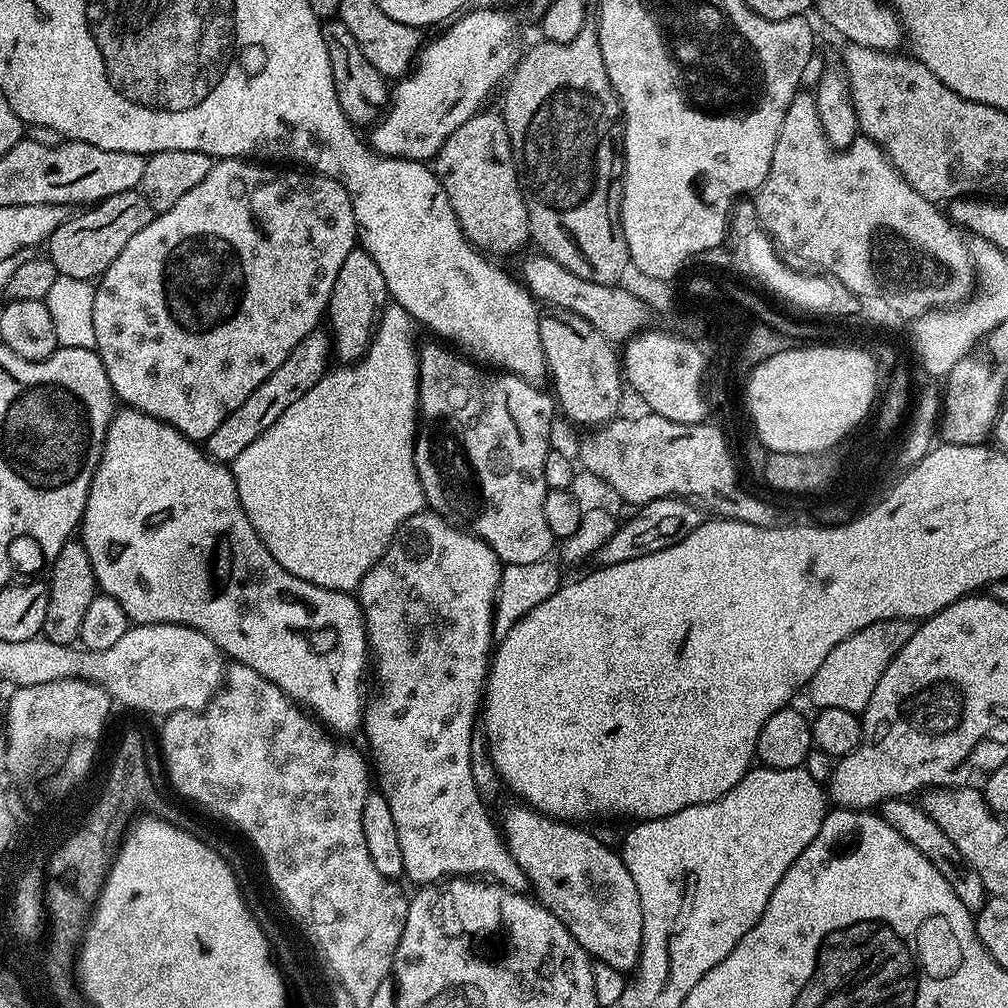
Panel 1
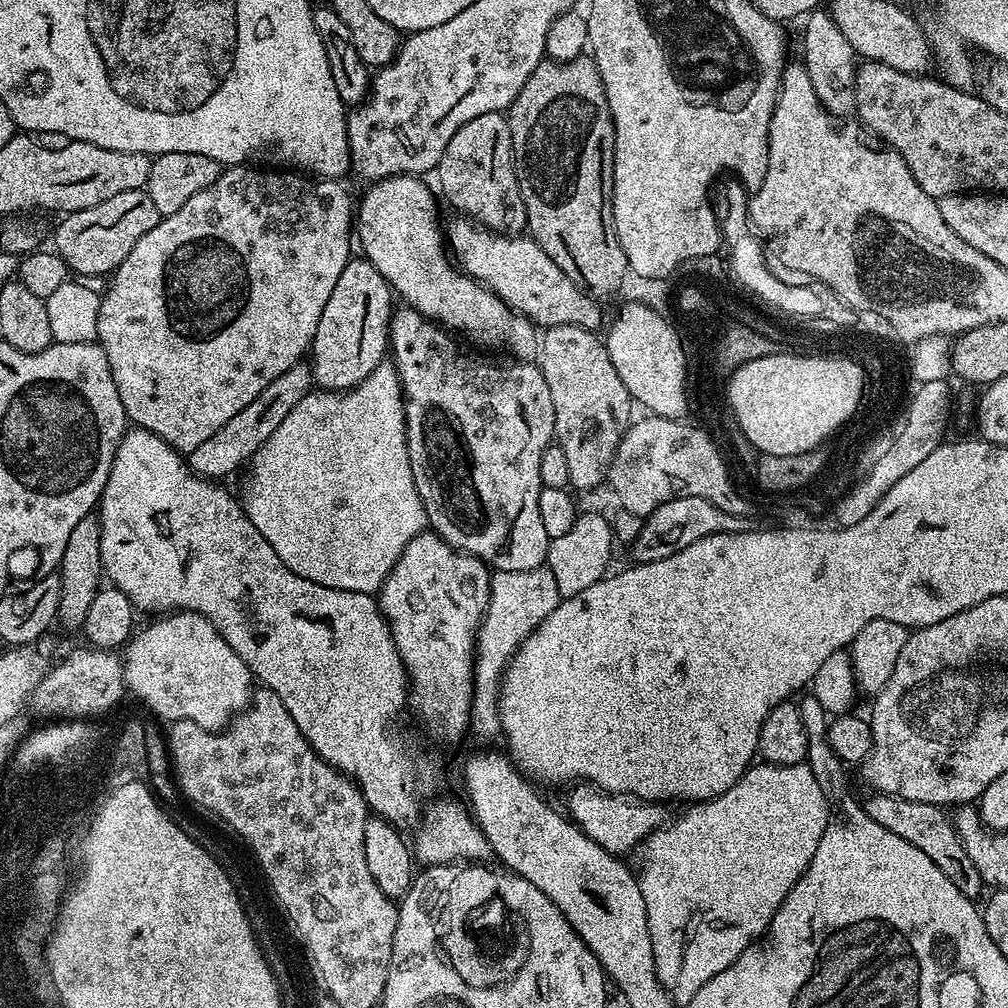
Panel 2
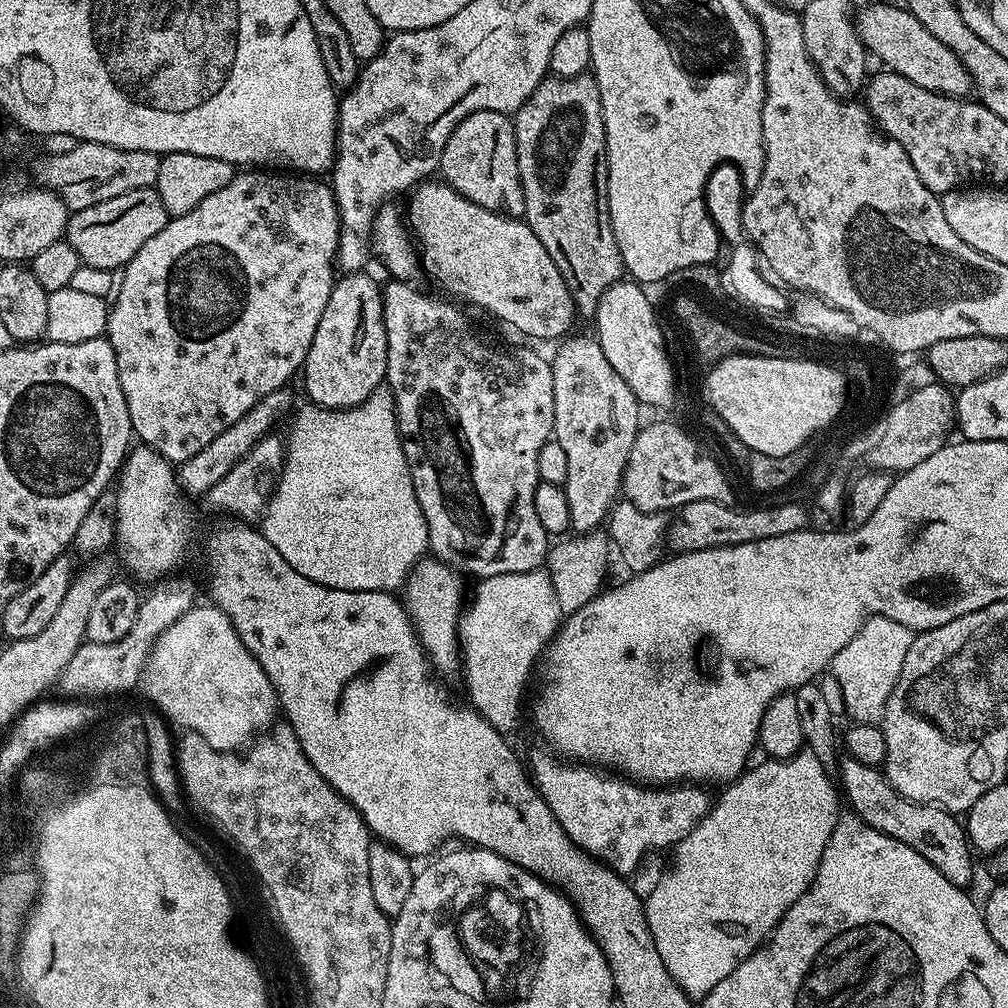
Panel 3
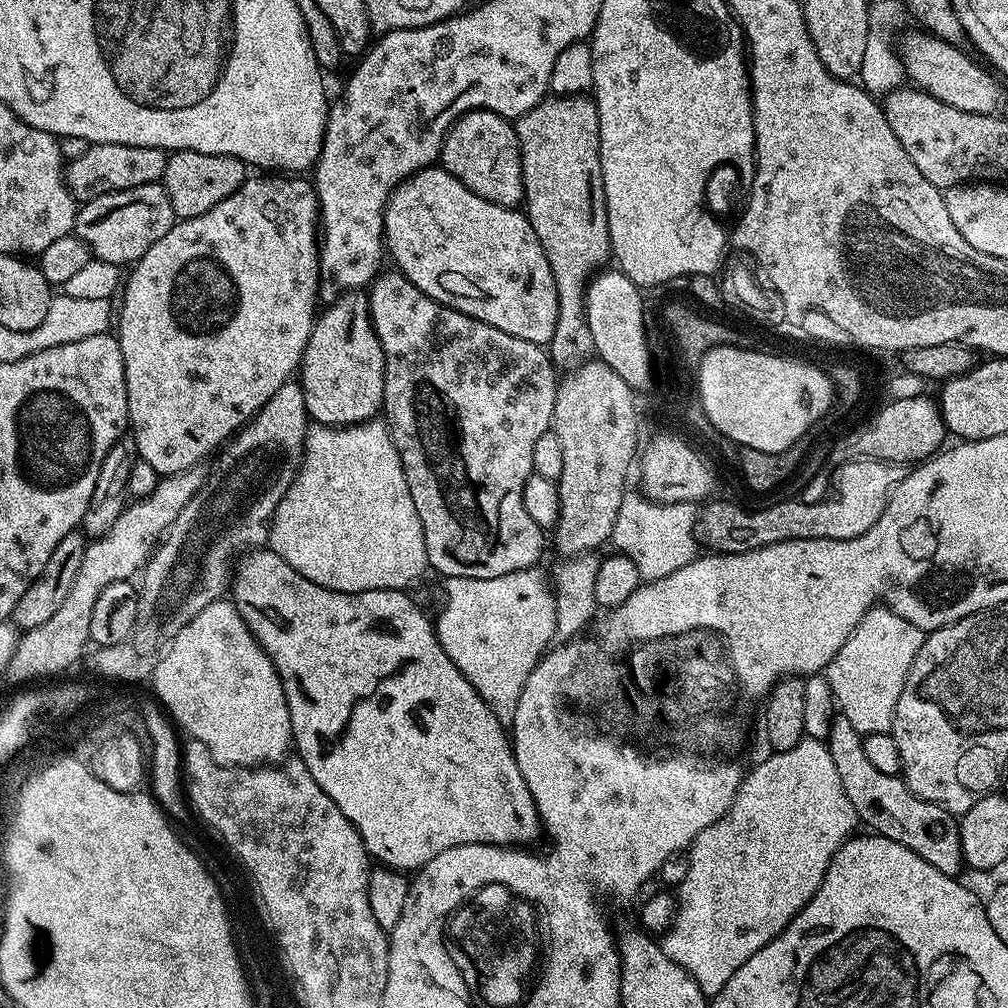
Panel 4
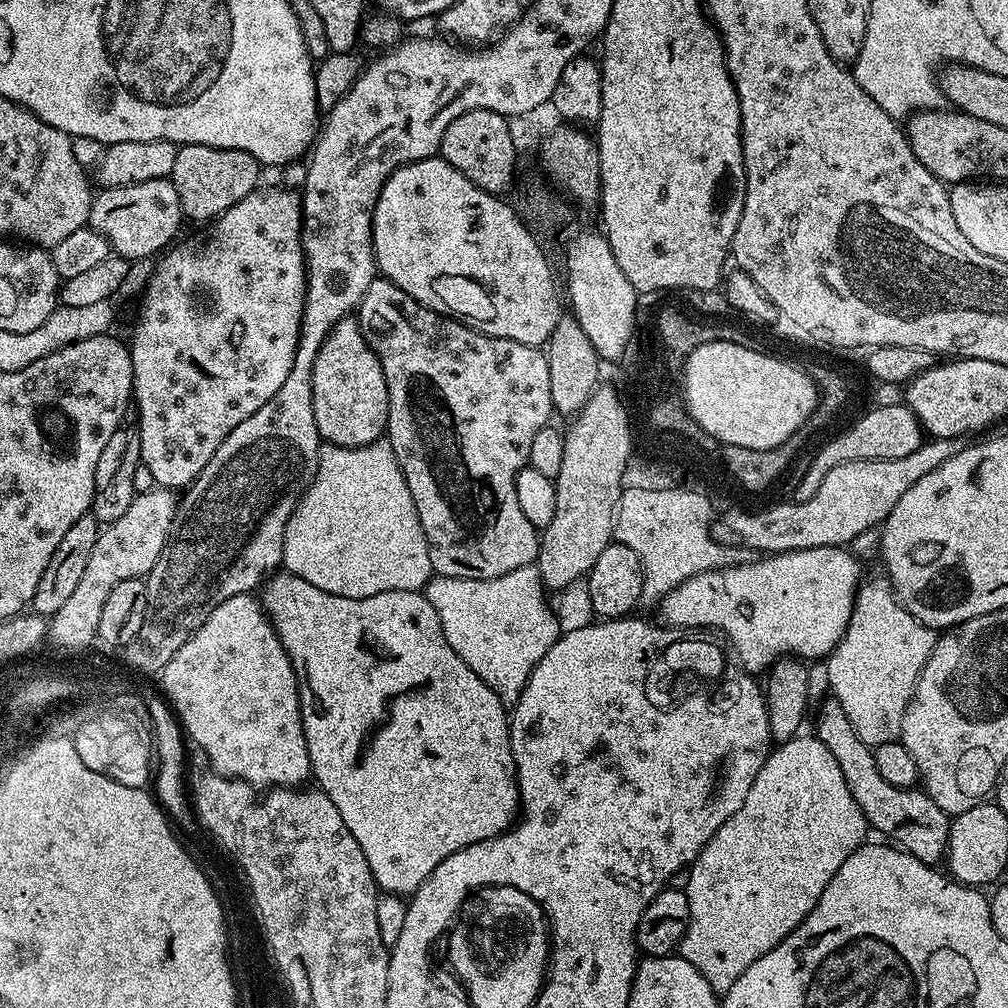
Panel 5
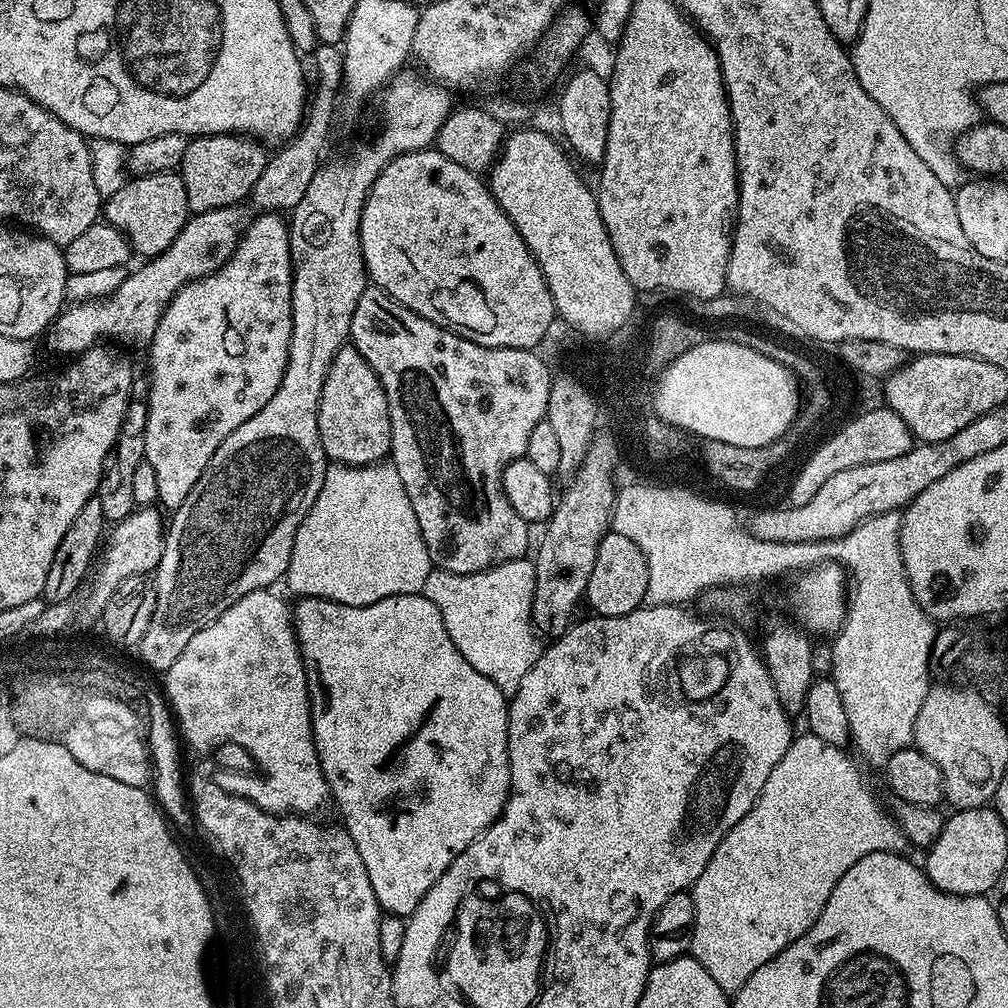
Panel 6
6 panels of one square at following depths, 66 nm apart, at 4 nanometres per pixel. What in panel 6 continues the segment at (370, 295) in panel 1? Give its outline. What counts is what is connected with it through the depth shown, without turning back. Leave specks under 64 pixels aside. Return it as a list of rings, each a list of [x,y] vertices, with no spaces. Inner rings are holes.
[[[345,346],[334,354],[334,362],[326,374],[326,382],[322,386],[322,398],[318,402],[318,434],[322,438],[324,452],[329,461],[349,466],[379,464],[392,451],[392,431],[390,430],[390,410],[386,402],[386,394],[378,374],[358,354],[358,350]]]

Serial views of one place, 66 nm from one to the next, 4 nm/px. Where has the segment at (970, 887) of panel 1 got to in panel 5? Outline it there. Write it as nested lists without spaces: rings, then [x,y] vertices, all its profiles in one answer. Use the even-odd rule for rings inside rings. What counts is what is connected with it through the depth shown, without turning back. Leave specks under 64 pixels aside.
[[[828,694],[819,701],[818,708],[820,713],[816,716],[814,735],[822,742],[822,746],[826,746],[826,750],[830,750],[830,754],[834,754],[850,794],[854,794],[854,800],[868,819],[869,829],[876,831],[877,828],[884,835],[881,837],[887,838],[895,847],[903,848],[914,858],[933,866],[939,865],[948,850],[952,825],[948,813],[943,812],[927,792],[916,788],[899,788],[878,774],[878,762],[874,762],[873,749],[862,742],[858,730],[850,722],[846,710],[842,710],[842,702],[838,702],[836,696]]]

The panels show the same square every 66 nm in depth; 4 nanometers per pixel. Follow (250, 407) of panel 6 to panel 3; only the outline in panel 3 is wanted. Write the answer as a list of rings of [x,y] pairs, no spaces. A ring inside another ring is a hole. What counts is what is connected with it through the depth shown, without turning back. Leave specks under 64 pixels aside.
[[[276,170],[237,171],[232,180],[226,182],[226,186],[222,186],[222,190],[210,194],[210,198],[202,198],[202,202],[198,202],[198,206],[194,206],[194,210],[190,210],[190,214],[171,217],[166,227],[158,230],[158,234],[154,234],[154,238],[150,238],[150,242],[146,242],[146,246],[142,246],[142,250],[138,250],[138,254],[134,254],[134,258],[130,258],[130,262],[124,265],[122,269],[124,277],[121,280],[119,277],[118,287],[115,289],[114,299],[111,301],[111,303],[113,302],[112,309],[107,309],[106,312],[108,317],[106,338],[110,342],[110,346],[114,346],[114,362],[118,362],[118,383],[122,386],[122,394],[126,394],[126,410],[130,410],[130,422],[132,423],[135,439],[143,447],[154,449],[169,464],[178,466],[182,462],[186,462],[186,458],[194,458],[194,454],[198,454],[198,450],[203,450],[205,446],[210,446],[210,442],[214,442],[214,438],[218,438],[218,434],[222,434],[222,430],[226,430],[226,426],[234,426],[234,422],[238,422],[238,418],[242,418],[242,414],[246,414],[246,410],[250,410],[250,406],[254,406],[262,398],[266,398],[266,394],[285,387],[289,383],[287,380],[295,372],[297,375],[303,369],[304,359],[310,350],[310,342],[314,342],[314,330],[318,330],[318,321],[322,318],[322,310],[326,310],[326,302],[330,302],[332,287],[338,279],[336,266],[336,251],[340,245],[338,206],[331,187],[327,183],[319,184],[316,180],[319,179],[309,178],[304,174],[281,174]]]

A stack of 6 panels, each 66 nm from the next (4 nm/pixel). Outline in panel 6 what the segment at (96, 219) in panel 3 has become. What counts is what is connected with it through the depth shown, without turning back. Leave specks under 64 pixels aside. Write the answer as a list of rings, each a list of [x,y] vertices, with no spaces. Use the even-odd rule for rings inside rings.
[[[179,171],[146,174],[125,179],[122,190],[107,197],[102,204],[102,216],[123,232],[132,242],[133,253],[151,258],[162,254],[178,238],[182,226],[189,218],[186,190]]]

